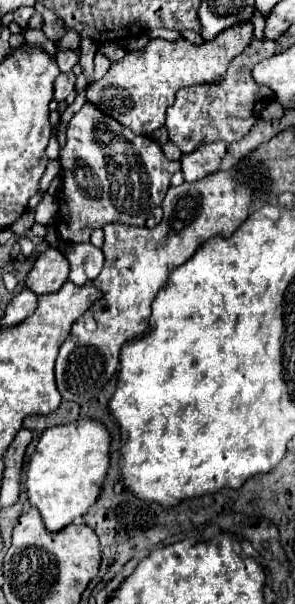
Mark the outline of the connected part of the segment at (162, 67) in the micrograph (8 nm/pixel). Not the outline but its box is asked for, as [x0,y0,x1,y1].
[87,20,253,136]

